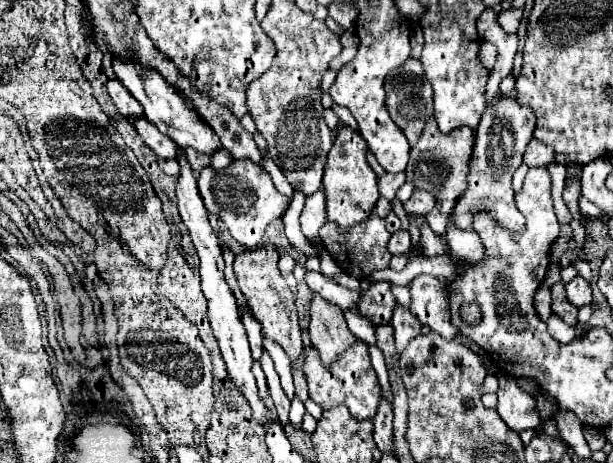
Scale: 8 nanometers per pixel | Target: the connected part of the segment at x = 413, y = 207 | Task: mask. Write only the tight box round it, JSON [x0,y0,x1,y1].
[403,189,435,215]

